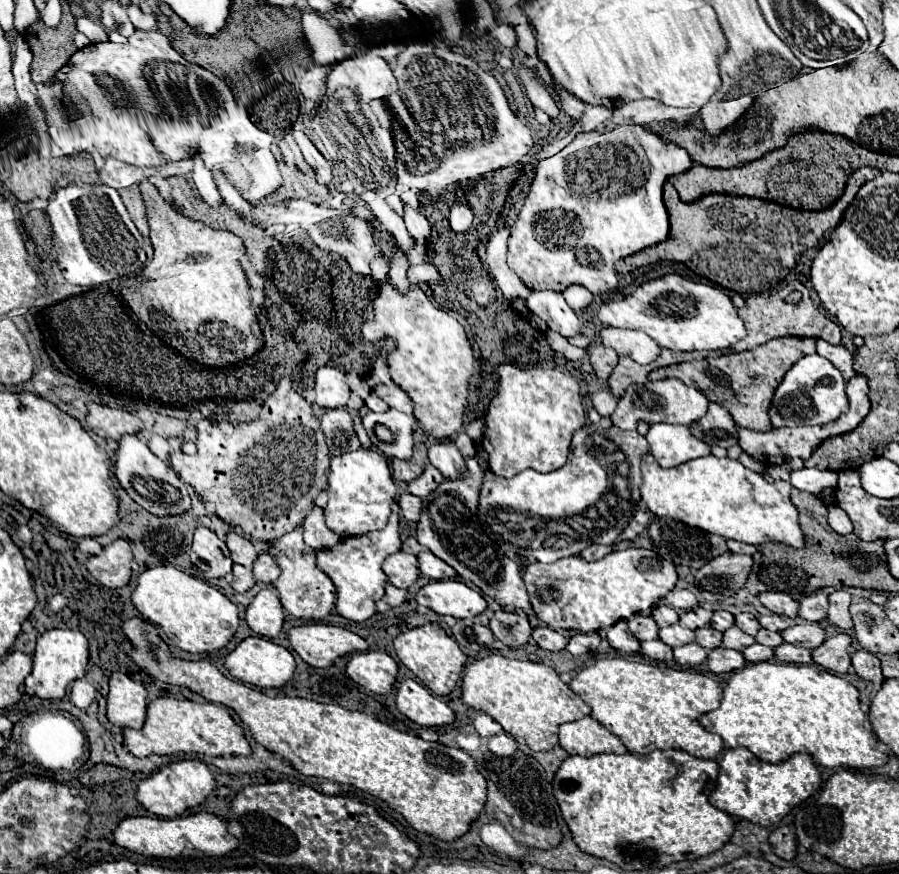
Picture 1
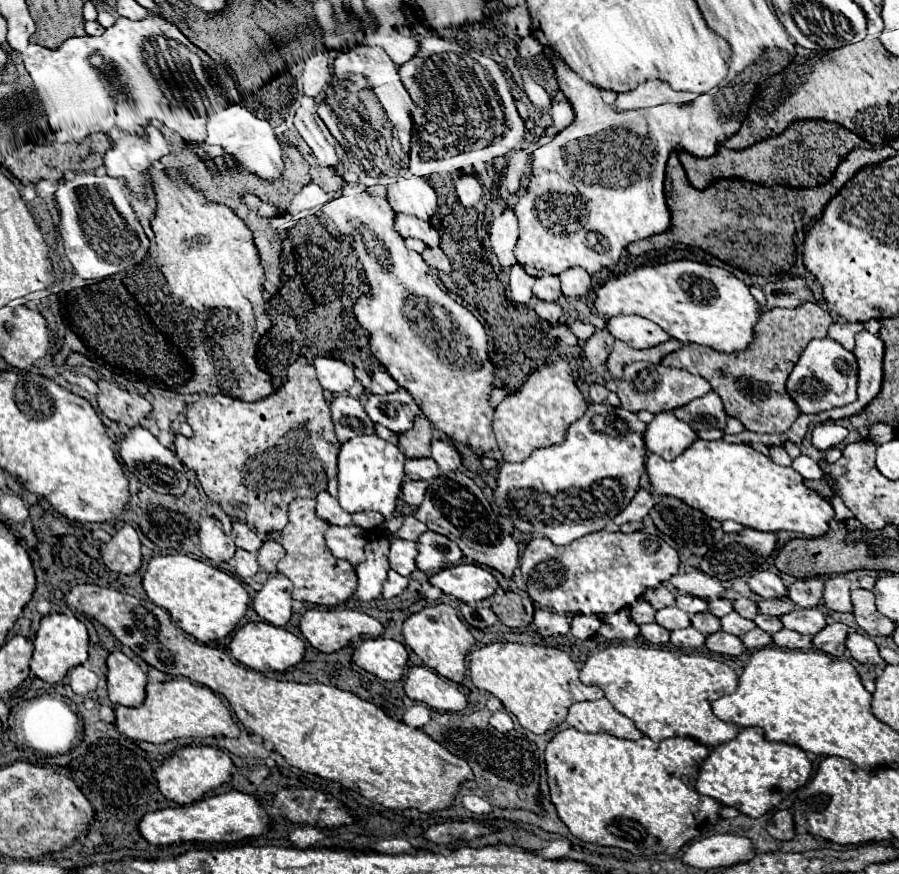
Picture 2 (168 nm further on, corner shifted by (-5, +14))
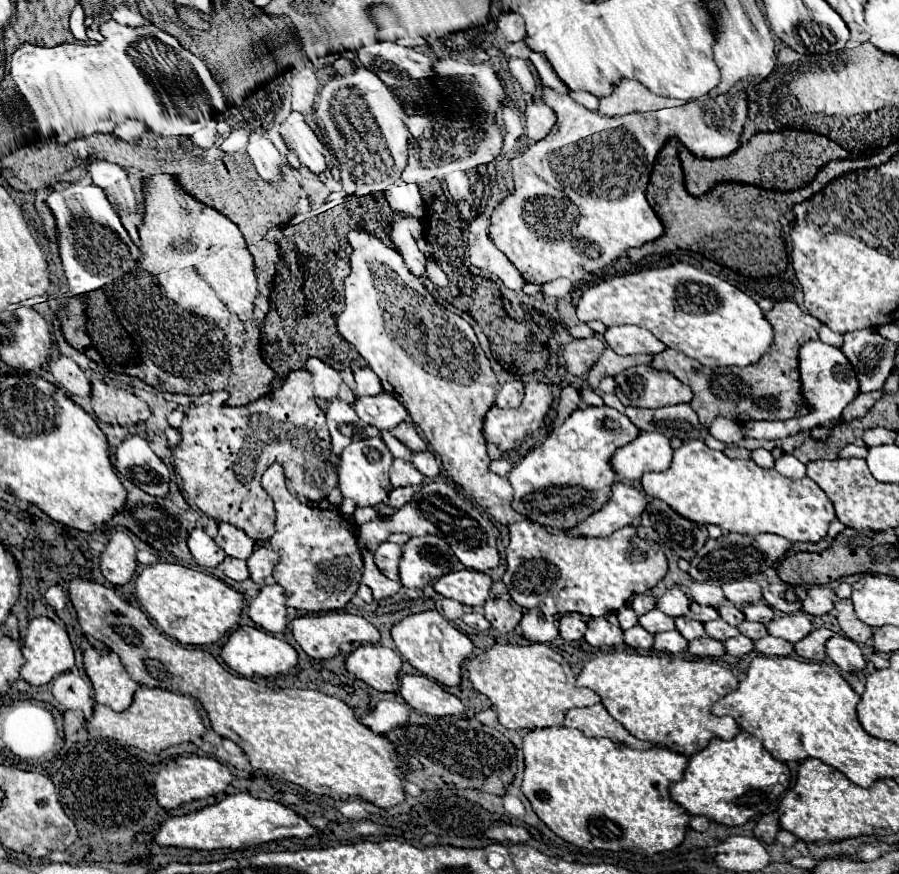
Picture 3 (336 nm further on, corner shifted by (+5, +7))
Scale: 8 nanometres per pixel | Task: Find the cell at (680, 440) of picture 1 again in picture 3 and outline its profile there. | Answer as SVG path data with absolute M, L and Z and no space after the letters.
M642 431L632 443L620 447L612 457L612 469L620 479L638 481L646 471L666 471L672 463L672 445L658 431Z

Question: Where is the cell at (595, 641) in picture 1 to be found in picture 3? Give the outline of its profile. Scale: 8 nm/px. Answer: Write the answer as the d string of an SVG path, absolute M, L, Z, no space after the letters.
M567 613L559 619L559 633L564 641L580 641L584 631L586 623L579 613Z

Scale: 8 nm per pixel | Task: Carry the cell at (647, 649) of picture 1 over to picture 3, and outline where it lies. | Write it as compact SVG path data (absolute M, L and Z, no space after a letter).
M636 625L628 631L624 631L624 643L634 647L634 649L652 649L654 645L654 635L648 633L644 627Z

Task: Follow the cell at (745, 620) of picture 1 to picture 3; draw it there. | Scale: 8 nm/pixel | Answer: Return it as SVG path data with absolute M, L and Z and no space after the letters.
M728 603L728 605L722 605L720 609L718 609L718 613L720 613L720 617L726 621L726 623L730 623L730 625L740 625L746 617L744 617L744 613L736 607L736 605L732 605L732 603Z

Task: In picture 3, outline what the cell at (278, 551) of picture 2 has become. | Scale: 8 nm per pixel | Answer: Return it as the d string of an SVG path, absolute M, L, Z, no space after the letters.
M256 547L252 557L248 559L248 569L250 569L252 581L262 585L272 575L272 569L278 561L280 561L278 553L272 551L270 547Z

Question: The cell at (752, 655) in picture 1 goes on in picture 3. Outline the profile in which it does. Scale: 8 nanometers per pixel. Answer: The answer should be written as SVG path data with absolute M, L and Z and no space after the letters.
M738 635L734 639L724 641L724 647L726 647L726 651L730 655L740 657L740 655L746 655L746 653L752 653L754 651L754 641L748 639L748 637L744 637L744 635Z

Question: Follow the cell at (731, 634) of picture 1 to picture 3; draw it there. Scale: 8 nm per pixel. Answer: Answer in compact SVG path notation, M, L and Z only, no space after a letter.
M722 619L708 621L708 623L704 623L704 627L706 627L706 633L708 633L712 639L718 639L718 641L722 641L722 643L724 643L726 639L730 639L730 637L740 635L740 631L738 631L736 627L728 625L728 623L722 621Z

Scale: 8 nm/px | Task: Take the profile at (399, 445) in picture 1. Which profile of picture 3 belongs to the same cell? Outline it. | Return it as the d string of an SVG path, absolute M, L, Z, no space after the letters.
M388 393L376 395L376 397L360 397L354 401L354 411L358 417L376 427L390 431L392 427L398 427L402 421L408 419L408 411Z

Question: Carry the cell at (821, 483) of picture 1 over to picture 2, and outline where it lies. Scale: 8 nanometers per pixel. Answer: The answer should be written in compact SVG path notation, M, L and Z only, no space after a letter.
M798 456L798 458L794 458L792 468L794 468L796 472L800 472L800 474L802 474L804 478L808 478L808 480L818 480L818 478L824 476L824 472L822 472L820 466L816 464L816 460L812 460L812 458L808 458L808 456Z

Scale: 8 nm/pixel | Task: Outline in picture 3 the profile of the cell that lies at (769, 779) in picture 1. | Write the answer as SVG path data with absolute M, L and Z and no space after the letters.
M740 731L730 741L712 739L712 743L690 757L682 781L672 783L670 795L690 815L704 815L722 825L744 825L762 815L770 803L780 799L790 787L790 769L786 763L774 759L762 743Z

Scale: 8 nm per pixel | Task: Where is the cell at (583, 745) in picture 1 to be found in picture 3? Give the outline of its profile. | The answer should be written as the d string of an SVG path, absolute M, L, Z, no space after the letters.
M596 703L592 707L584 709L570 709L564 719L564 727L574 727L582 731L586 737L608 737L614 743L624 743L632 749L650 749L654 747L648 741L640 741L634 735L630 735L616 719L608 715L608 711L602 707L602 703Z

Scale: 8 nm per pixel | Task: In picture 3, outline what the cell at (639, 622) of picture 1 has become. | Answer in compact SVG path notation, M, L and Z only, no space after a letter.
M624 605L622 609L618 609L618 621L620 621L620 627L622 629L630 629L630 627L634 627L634 625L638 625L638 615L632 611L632 607L628 607L628 605Z

